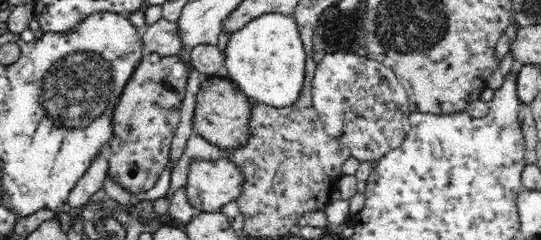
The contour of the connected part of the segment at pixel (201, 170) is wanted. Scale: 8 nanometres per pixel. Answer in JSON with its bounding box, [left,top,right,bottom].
[184,156,242,213]

